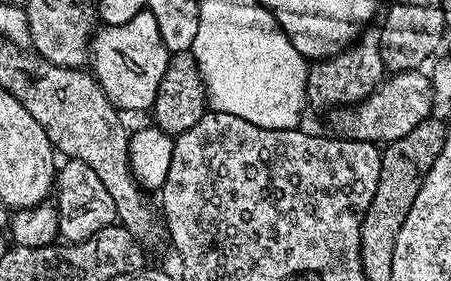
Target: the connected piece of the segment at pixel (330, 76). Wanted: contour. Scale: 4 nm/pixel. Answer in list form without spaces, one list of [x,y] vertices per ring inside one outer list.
[[[368,27],[359,35],[358,41],[352,41],[347,49],[337,55],[324,57],[316,61],[307,71],[307,103],[313,110],[332,107],[350,107],[364,101],[368,95],[385,79],[379,29]]]

